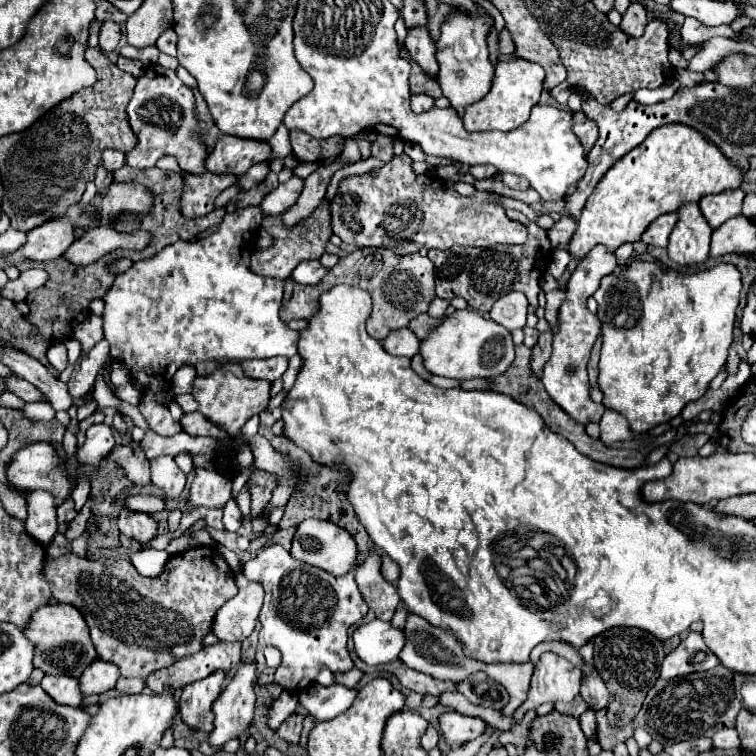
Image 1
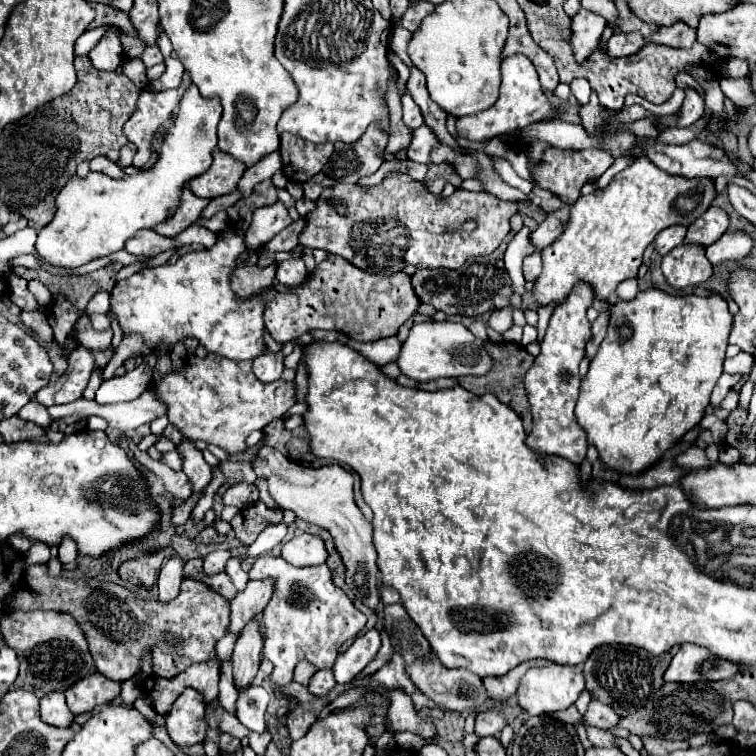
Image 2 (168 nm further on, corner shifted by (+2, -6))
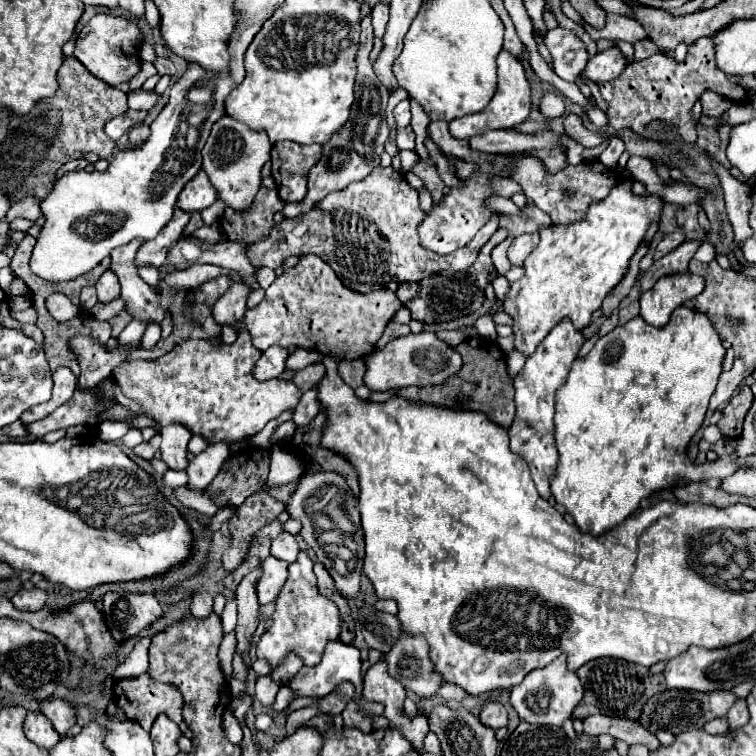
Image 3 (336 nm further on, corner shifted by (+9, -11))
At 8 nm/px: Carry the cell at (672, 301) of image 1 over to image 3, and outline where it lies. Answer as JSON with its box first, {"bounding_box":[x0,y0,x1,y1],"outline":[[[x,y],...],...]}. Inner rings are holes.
{"bounding_box":[549,306,735,536],"outline":[[[681,306],[673,312],[673,316],[665,328],[649,326],[637,316],[631,322],[627,322],[625,326],[617,326],[613,332],[601,336],[587,356],[579,356],[573,362],[565,384],[561,388],[557,388],[557,392],[555,392],[555,420],[553,420],[555,432],[553,432],[553,438],[555,438],[555,448],[559,452],[559,464],[555,468],[555,476],[551,478],[549,484],[551,484],[551,494],[553,494],[555,502],[565,506],[565,510],[573,516],[575,526],[579,530],[583,528],[585,532],[591,532],[593,536],[601,536],[601,534],[613,530],[615,526],[619,526],[633,512],[637,512],[641,508],[641,500],[649,500],[657,492],[673,490],[673,488],[689,484],[689,482],[705,482],[709,478],[721,478],[723,480],[723,478],[731,476],[731,472],[735,472],[735,462],[731,460],[731,456],[720,457],[716,461],[707,461],[704,464],[689,460],[689,456],[687,456],[687,444],[695,436],[695,432],[701,428],[707,406],[709,406],[709,398],[715,392],[719,374],[723,372],[723,368],[721,368],[723,358],[725,358],[725,348],[721,346],[719,334],[715,330],[711,330],[711,322],[707,320],[707,316],[695,312],[687,306]]]}

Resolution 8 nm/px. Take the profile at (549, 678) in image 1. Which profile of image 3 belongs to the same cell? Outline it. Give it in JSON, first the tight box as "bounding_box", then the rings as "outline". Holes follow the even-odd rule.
{"bounding_box":[511,654,583,726],"outline":[[[561,654],[545,668],[529,672],[523,678],[523,682],[511,690],[511,706],[517,710],[521,720],[531,724],[541,724],[541,726],[561,726],[563,720],[571,718],[573,708],[583,698],[583,684],[579,682],[577,674],[567,668],[565,660],[567,656]]]}

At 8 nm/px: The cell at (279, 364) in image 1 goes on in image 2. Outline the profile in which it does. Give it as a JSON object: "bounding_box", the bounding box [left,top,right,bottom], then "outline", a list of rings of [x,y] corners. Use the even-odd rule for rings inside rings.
{"bounding_box":[252,353,284,383],"outline":[[[282,353],[262,355],[262,357],[254,359],[254,365],[252,365],[254,375],[266,383],[276,381],[282,375],[282,369],[284,369],[284,355]]]}

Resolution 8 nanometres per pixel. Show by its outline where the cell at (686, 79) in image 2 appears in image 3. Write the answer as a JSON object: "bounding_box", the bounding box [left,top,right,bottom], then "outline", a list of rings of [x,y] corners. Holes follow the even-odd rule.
{"bounding_box":[700,90,732,117],"outline":[[[706,90],[701,95],[700,102],[702,113],[709,117],[721,116],[732,105],[732,101],[711,90]]]}

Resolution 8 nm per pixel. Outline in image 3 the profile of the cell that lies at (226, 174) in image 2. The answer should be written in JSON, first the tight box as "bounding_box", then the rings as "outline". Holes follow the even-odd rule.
{"bounding_box":[177,170,217,212],"outline":[[[201,170],[189,184],[181,190],[177,198],[177,206],[183,212],[197,212],[209,208],[217,200],[215,188],[211,188],[211,182],[207,180],[207,174]]]}

